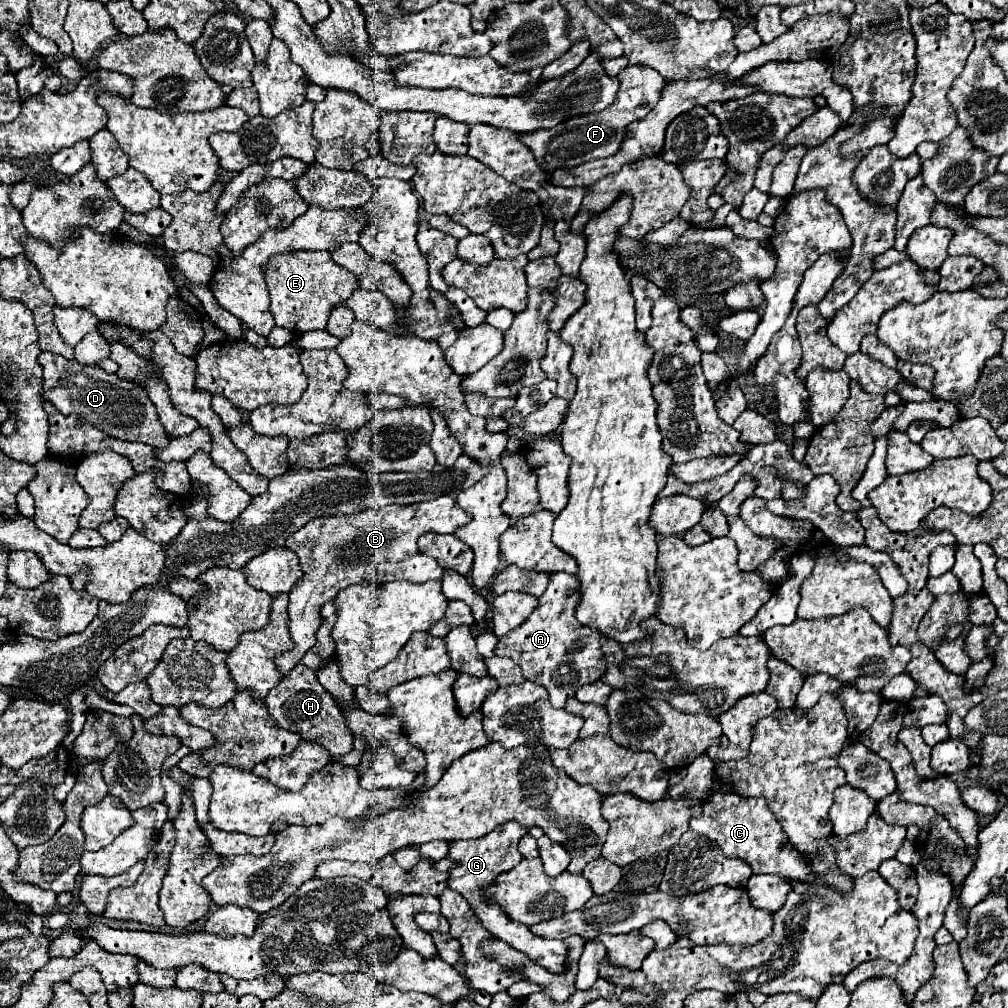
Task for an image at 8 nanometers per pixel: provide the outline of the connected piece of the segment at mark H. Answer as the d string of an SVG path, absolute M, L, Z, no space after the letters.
M296 664L284 678L282 682L268 692L264 700L270 718L284 730L298 734L304 740L318 742L322 748L326 748L334 758L342 756L352 750L352 734L348 732L344 724L342 710L338 708L336 700L328 690L320 686L316 680L316 672L304 664Z

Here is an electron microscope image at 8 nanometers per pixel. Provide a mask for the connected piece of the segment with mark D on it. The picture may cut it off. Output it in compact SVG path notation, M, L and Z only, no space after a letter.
M42 352L38 362L44 368L44 398L50 400L64 416L80 416L84 422L90 422L98 430L106 432L112 438L142 442L154 448L168 446L168 434L158 420L156 406L148 398L146 390L130 380L120 380L114 374L106 374L98 366L84 366L76 360L68 360L60 354Z

